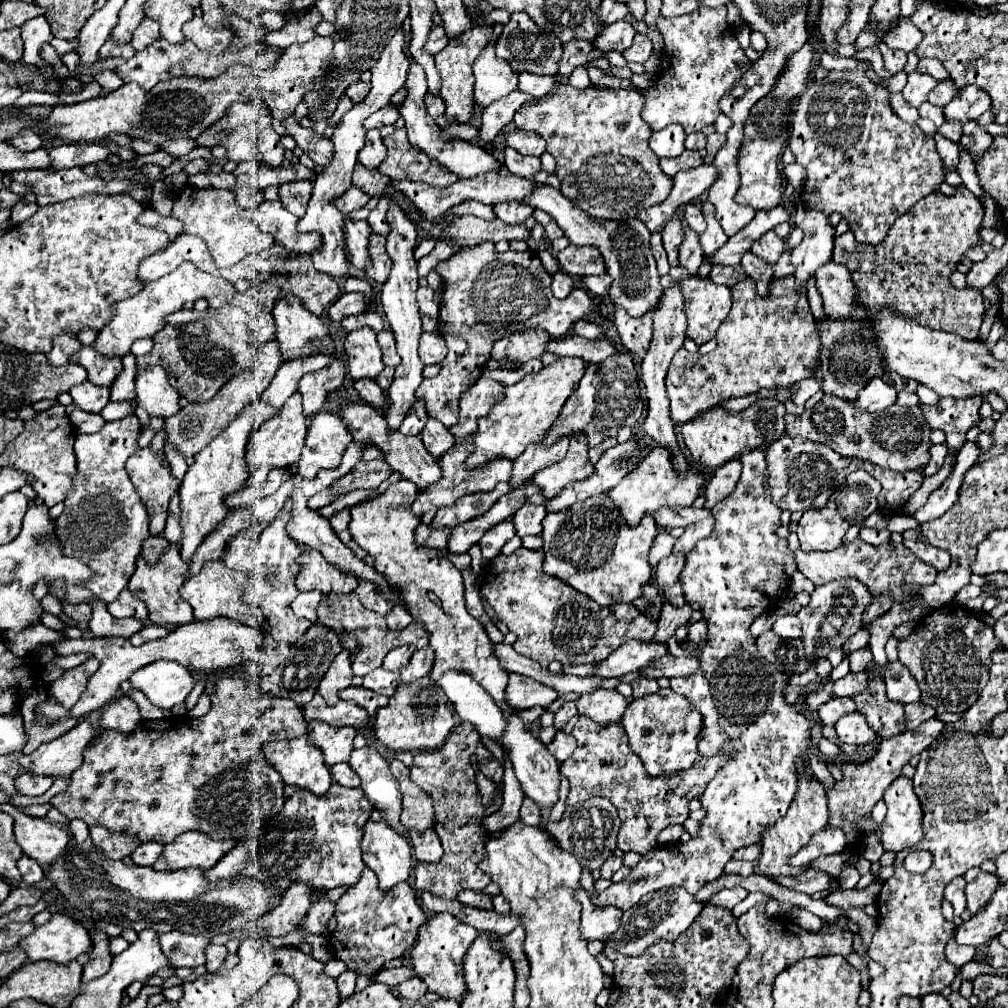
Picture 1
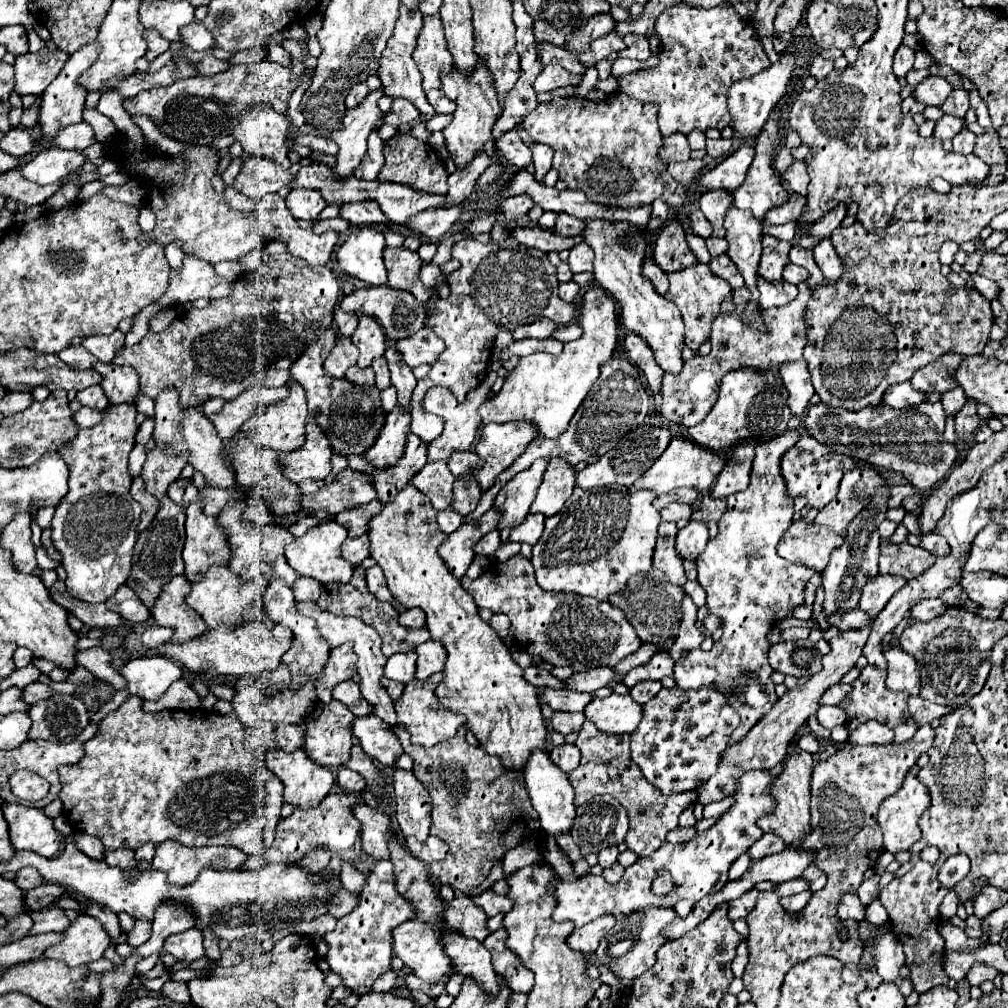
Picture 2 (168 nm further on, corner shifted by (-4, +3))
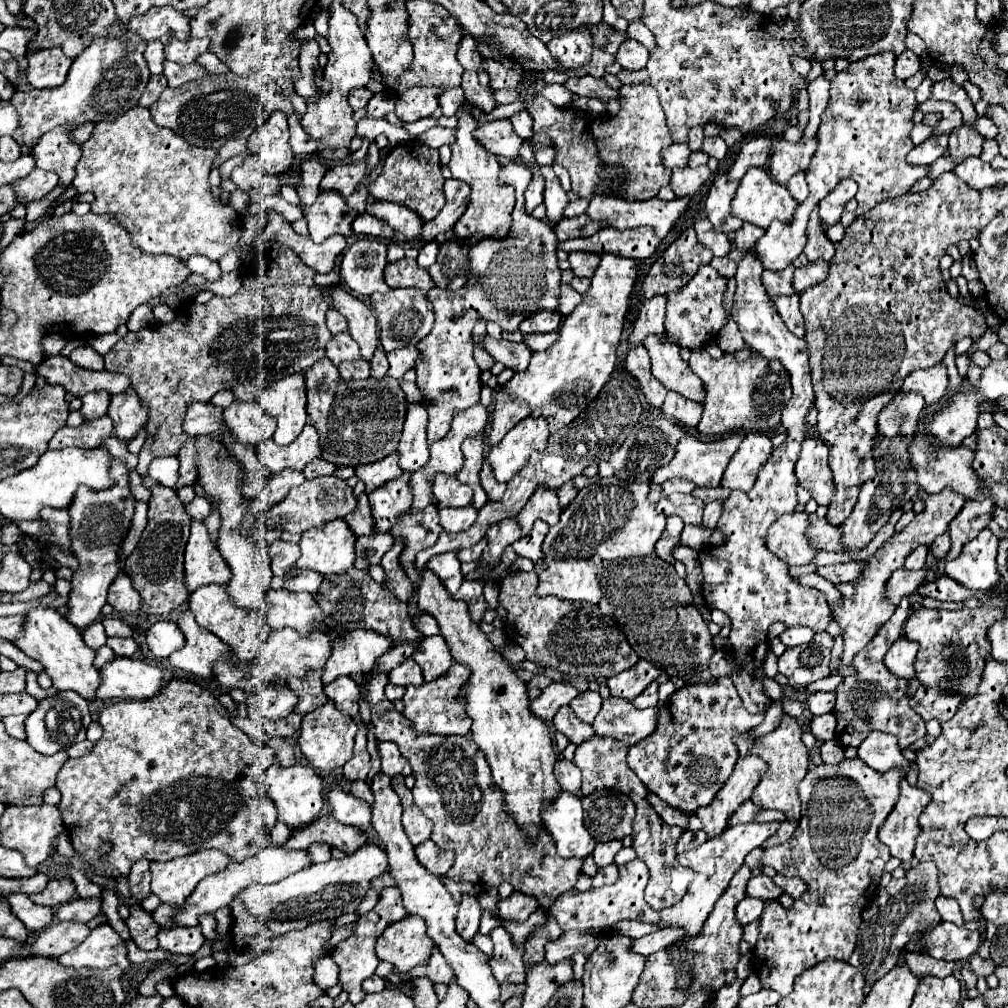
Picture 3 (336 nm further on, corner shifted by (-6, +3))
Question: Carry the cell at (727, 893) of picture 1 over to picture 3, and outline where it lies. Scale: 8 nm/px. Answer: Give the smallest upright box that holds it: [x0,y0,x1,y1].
[736,897,764,925]

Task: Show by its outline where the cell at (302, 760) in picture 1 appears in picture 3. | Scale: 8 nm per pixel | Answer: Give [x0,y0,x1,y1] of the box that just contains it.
[264,763,326,829]

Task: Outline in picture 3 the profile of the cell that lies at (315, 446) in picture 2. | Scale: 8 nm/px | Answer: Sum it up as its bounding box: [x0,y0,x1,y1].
[256,423,322,473]

